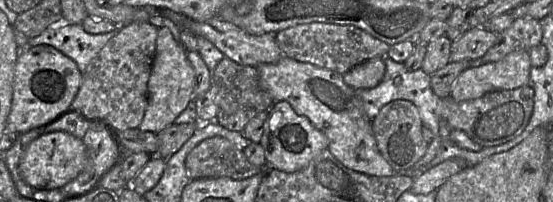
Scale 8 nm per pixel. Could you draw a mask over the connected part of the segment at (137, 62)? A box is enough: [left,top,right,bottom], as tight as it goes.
[71,21,158,132]

